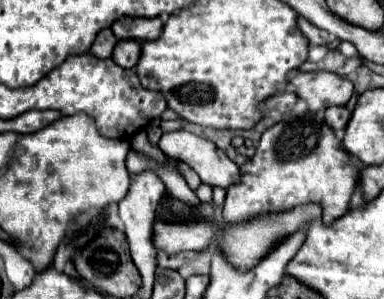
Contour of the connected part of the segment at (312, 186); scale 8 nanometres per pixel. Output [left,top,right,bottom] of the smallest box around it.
[223,114,359,226]

